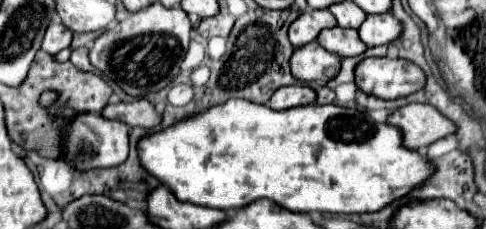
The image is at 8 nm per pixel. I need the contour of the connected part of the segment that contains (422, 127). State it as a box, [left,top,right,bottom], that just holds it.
[390,104,456,150]

